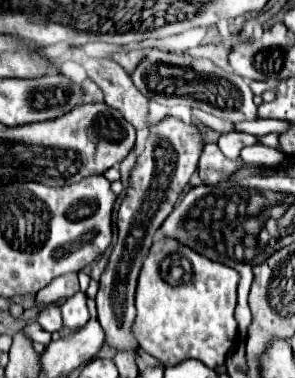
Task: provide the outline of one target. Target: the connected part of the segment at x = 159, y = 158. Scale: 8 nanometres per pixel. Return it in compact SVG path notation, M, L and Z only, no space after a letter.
M164 117L158 123L148 125L148 137L144 151L138 155L136 165L130 171L130 185L122 199L122 205L116 215L116 245L108 257L108 265L100 277L100 289L96 295L98 321L106 331L106 343L120 351L134 353L136 337L132 333L132 323L136 315L134 291L138 273L144 257L152 245L154 233L160 229L164 219L174 209L180 193L188 185L192 173L198 167L204 143L198 127L182 123L178 117Z

